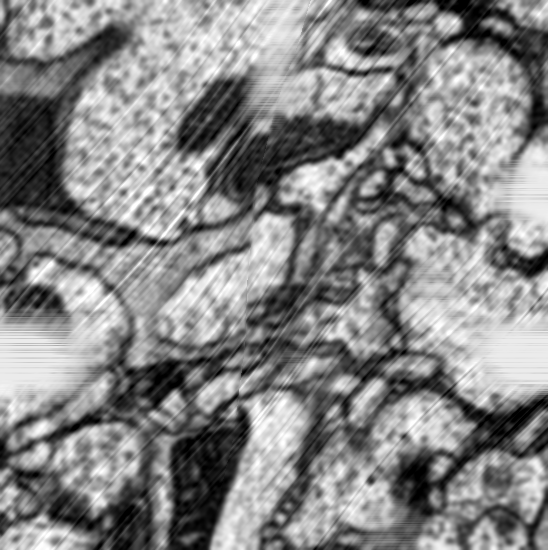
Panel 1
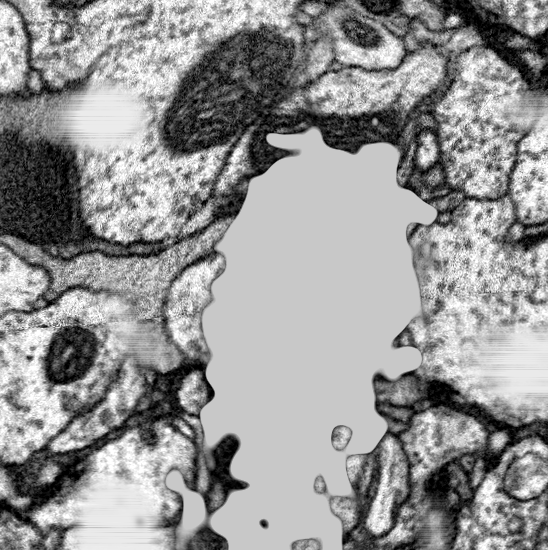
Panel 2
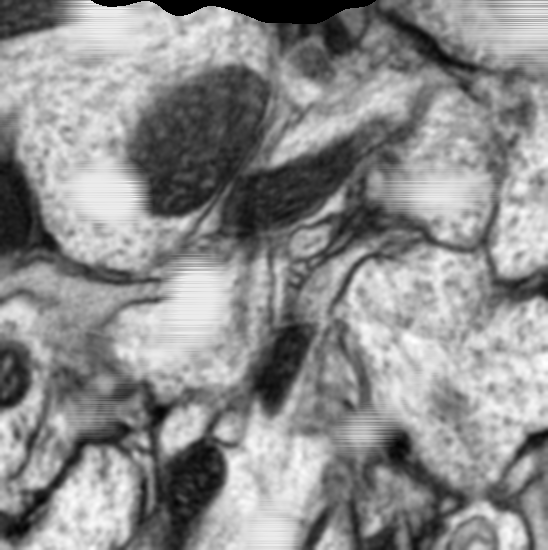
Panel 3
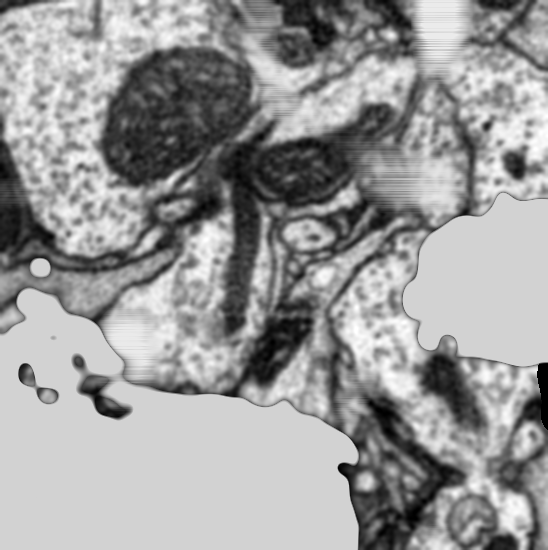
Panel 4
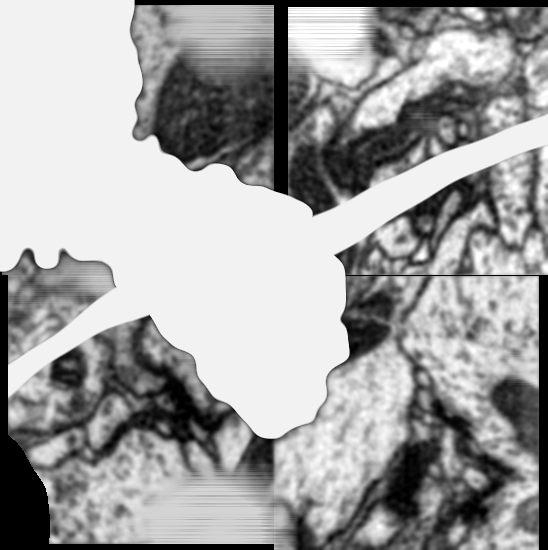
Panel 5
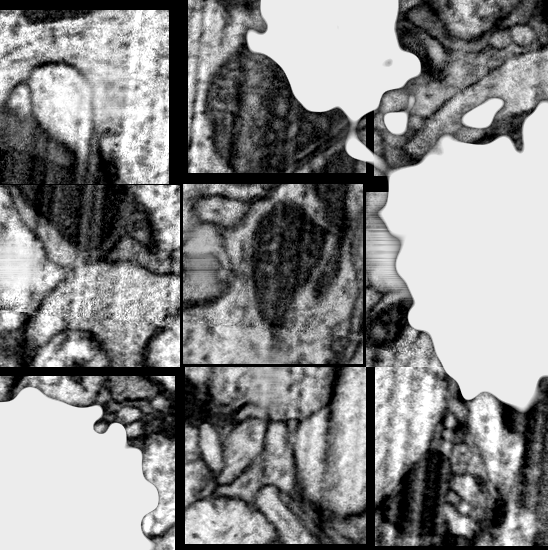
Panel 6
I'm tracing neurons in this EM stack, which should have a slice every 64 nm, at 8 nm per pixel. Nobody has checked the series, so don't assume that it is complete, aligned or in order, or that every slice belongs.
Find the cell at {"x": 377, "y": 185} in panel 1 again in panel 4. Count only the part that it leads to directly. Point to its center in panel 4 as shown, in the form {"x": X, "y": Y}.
{"x": 309, "y": 235}

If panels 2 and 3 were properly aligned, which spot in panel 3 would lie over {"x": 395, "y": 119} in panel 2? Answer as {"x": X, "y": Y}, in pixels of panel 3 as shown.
{"x": 341, "y": 163}

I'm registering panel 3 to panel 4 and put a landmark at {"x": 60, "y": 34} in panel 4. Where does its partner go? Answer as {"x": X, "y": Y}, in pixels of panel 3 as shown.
{"x": 55, "y": 62}

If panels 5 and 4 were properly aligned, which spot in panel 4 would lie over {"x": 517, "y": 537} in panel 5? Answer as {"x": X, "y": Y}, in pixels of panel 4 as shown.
{"x": 452, "y": 544}

